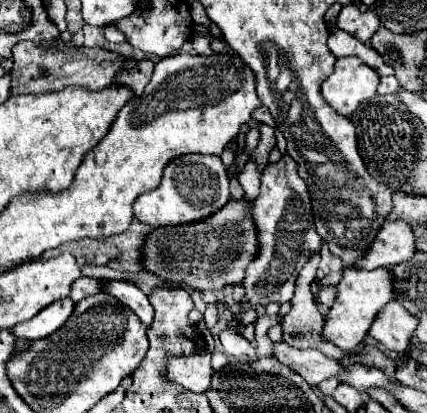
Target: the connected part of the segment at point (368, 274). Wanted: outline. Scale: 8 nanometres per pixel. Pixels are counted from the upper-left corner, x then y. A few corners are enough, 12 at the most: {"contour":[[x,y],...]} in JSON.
{"contour":[[345,269],[323,341],[347,351],[393,301],[393,275]]}

